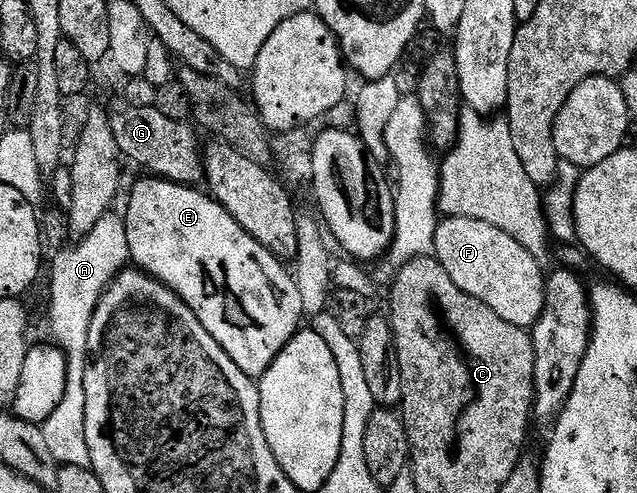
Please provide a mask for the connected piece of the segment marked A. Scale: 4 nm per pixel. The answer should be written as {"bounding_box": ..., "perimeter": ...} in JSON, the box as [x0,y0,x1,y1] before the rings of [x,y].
{"bounding_box":[41,212,131,468],"perimeter":[[[109,212],[87,234],[78,239],[76,246],[63,250],[51,266],[51,334],[54,345],[67,355],[67,383],[65,396],[53,416],[41,423],[45,445],[53,452],[59,466],[88,468],[91,465],[89,444],[85,440],[85,372],[87,371],[87,337],[93,312],[112,280],[131,262],[127,224],[115,212]]]}

